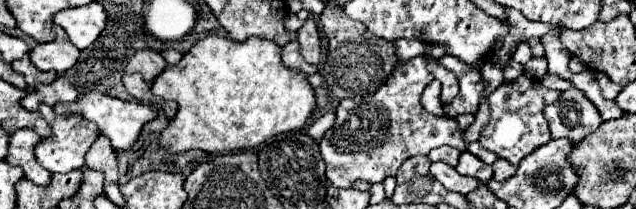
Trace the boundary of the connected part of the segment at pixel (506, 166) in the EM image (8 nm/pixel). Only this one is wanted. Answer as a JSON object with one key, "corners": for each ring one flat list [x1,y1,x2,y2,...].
{"corners":[[498,158,494,164,492,164,492,168,494,168,494,180,496,182,504,182,504,180,508,180,514,172,516,172,516,166,512,166,508,160,504,160,504,158]]}

